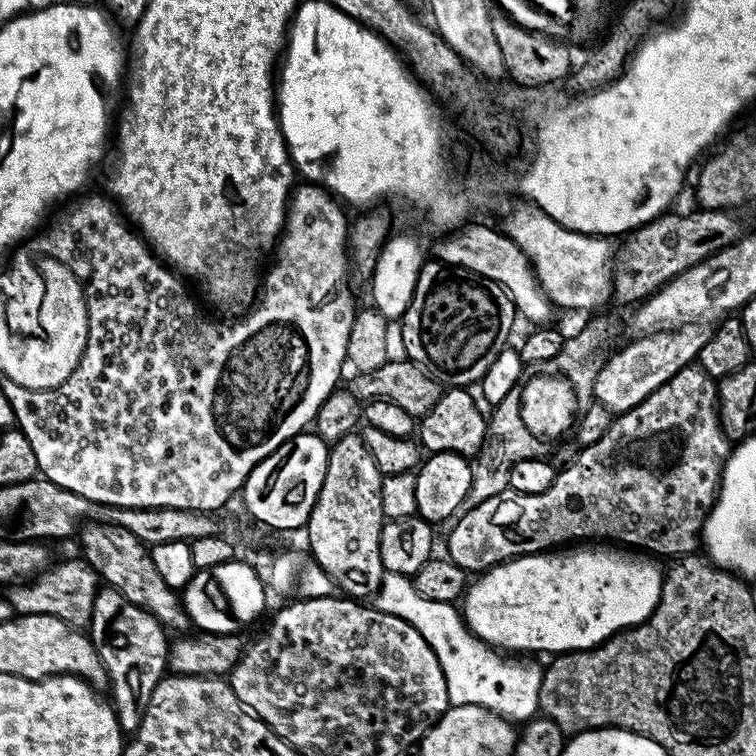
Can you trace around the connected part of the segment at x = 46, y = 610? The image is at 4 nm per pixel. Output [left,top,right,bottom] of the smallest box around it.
[12,558,102,630]

